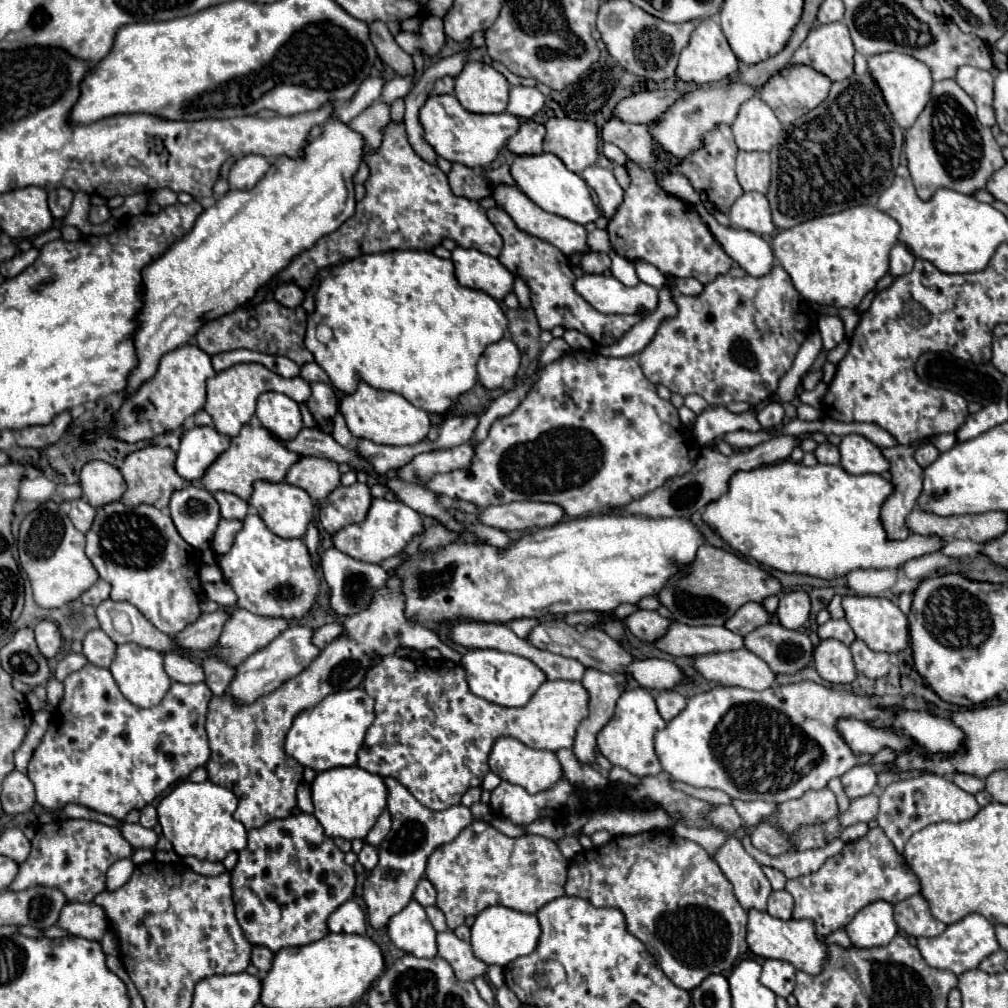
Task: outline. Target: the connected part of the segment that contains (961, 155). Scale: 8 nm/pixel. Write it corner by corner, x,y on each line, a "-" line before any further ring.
954,80
934,82
930,104
906,132
904,154
916,192
922,200
930,200
938,188
950,188
972,196
976,190
984,190
988,178
1006,164
994,134
978,122
972,98

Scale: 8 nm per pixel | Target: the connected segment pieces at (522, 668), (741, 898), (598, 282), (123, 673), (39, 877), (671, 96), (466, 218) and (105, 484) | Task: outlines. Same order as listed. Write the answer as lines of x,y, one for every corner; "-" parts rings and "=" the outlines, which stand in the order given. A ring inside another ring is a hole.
468,650
460,660
466,680
470,686
470,692
492,702
498,706
508,708
520,708
528,704
528,700
534,696
534,692
540,688
540,684
546,680
546,674
528,658
498,652
498,650
=
730,838
726,840
718,850
716,850
716,856
714,860
718,862
718,866
722,868
722,872
726,874
726,878
732,882
734,886
734,894
736,894
736,900
740,902
740,906
748,912
748,910
766,910
766,900
774,890
782,890
784,884
786,884
786,876
774,868
768,868
764,866
764,872
762,872
762,866
744,850
742,842
738,838
-
770,880
770,882
768,882
-
772,884
772,888
770,888
=
582,274
580,278
574,280
574,290
602,314
634,314
638,308
646,308
646,312
652,312
658,306
658,290
656,288
642,284
642,282
634,288
628,288
614,276
=
122,644
116,650
116,658
110,666
110,672
120,688
120,692
140,708
152,708
156,706
168,692
172,680
164,672
164,656
160,652
154,652
150,648
142,648
136,644
=
60,822
42,824
36,828
28,860
20,864
8,890
20,892
30,886
48,886
58,888
68,902
92,902
96,894
106,890
108,868
122,858
132,858
132,854
134,848
118,828
98,822
64,822
64,826
60,826
=
654,90
638,92
630,98
622,98
615,106
611,116
628,124
648,124
660,116
682,92
678,90
=
390,124
384,130
382,146
374,152
366,150
364,162
370,168
370,178
356,214
336,232
322,236
310,250
290,260
290,264
276,274
276,284
278,280
294,280
302,290
308,290
322,270
338,266
344,260
388,250
432,250
440,246
444,238
452,238
462,248
476,248
494,258
500,254
502,238
488,220
486,210
474,200
452,194
446,174
438,166
424,162
412,150
404,124
=
92,460
84,464
80,474
80,486
86,500
94,508
120,500
126,490
126,482
120,470
102,460

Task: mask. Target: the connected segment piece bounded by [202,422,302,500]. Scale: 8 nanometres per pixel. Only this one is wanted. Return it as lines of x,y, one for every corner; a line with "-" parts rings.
248,422
242,426
240,434
230,440
230,448
224,454
220,454
220,458
206,470
202,482
208,492
224,490
240,496
242,500
250,500
254,492
254,482
266,480
268,474
280,474
280,482
282,482
288,468
296,464
300,458
302,454
290,452
284,446
284,442
276,440
272,432
268,432
264,426
260,426
258,422

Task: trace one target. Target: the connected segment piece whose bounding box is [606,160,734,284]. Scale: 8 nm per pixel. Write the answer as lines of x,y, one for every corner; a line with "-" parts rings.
626,160
624,164
630,186
624,192
624,202
616,210
616,214
608,220
608,236
616,254
628,260
644,260
654,264
664,276
674,278
696,278
702,284
710,284
720,274
726,274
734,260
724,252
724,248
716,242
710,228
702,222
700,214
692,204
686,204
678,196
666,194
658,180
664,176
662,172
650,172

